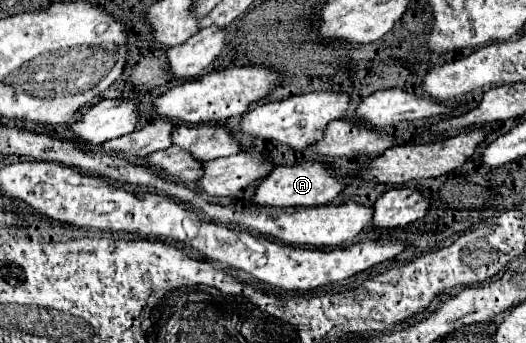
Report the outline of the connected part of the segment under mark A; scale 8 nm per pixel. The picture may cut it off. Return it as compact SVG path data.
M301 163L291 167L275 167L269 177L265 177L253 197L251 205L257 207L279 207L279 209L299 209L299 207L313 207L313 205L325 205L331 203L337 193L345 187L345 181L335 171L327 169L323 163Z

